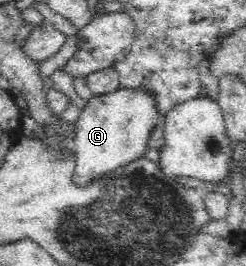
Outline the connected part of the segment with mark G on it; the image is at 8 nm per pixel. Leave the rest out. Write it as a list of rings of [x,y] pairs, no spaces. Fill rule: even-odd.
[[[120,87],[117,91],[95,95],[87,100],[79,119],[74,121],[71,141],[75,164],[72,181],[75,186],[89,187],[105,173],[111,173],[141,158],[148,148],[149,129],[153,129],[158,117],[156,102],[147,92],[141,90],[137,92]]]

